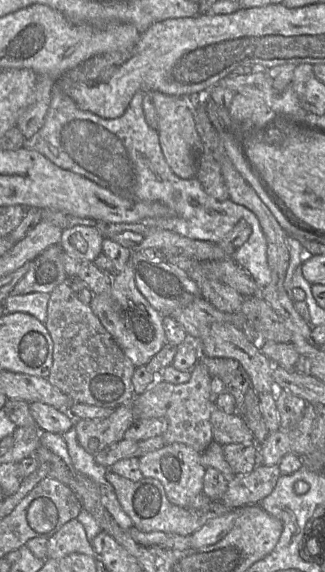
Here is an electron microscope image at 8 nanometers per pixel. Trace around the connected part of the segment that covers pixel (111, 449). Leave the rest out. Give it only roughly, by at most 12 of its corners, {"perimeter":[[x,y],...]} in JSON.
{"perimeter":[[163,436],[121,439],[95,455],[110,469],[122,459],[140,458],[164,445]]}

